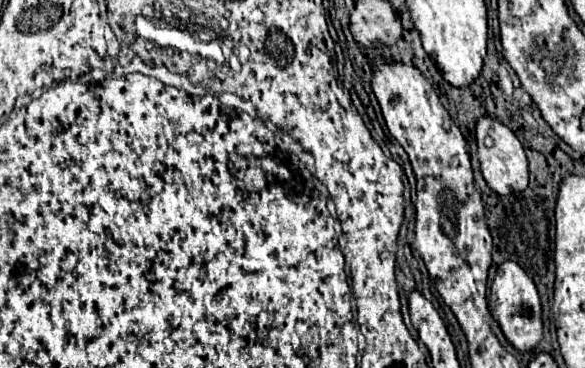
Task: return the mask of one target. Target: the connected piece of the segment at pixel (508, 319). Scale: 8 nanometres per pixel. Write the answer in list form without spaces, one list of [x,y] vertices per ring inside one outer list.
[[[505,261],[497,267],[495,279],[491,283],[489,307],[491,307],[491,315],[495,317],[495,321],[499,323],[501,331],[503,331],[503,335],[517,351],[535,349],[535,345],[543,337],[541,299],[539,299],[539,293],[537,293],[533,279],[515,261]]]

